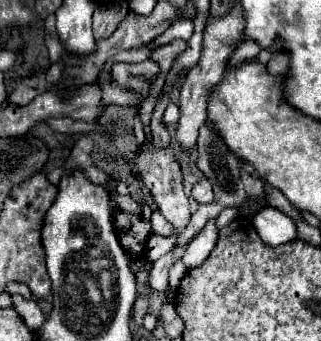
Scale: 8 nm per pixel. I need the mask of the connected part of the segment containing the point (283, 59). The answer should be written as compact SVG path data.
M281 52L268 63L268 71L272 75L284 75L288 71L288 63L290 63L290 55L287 52Z

